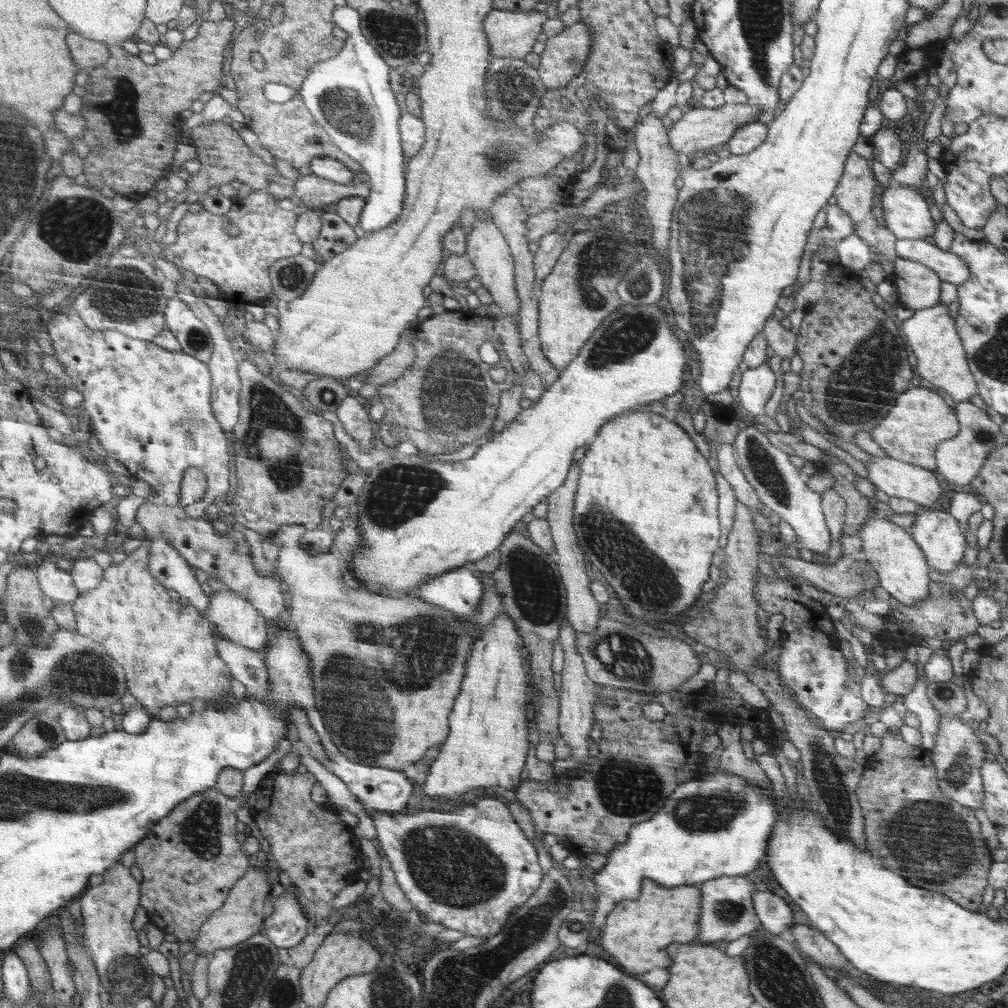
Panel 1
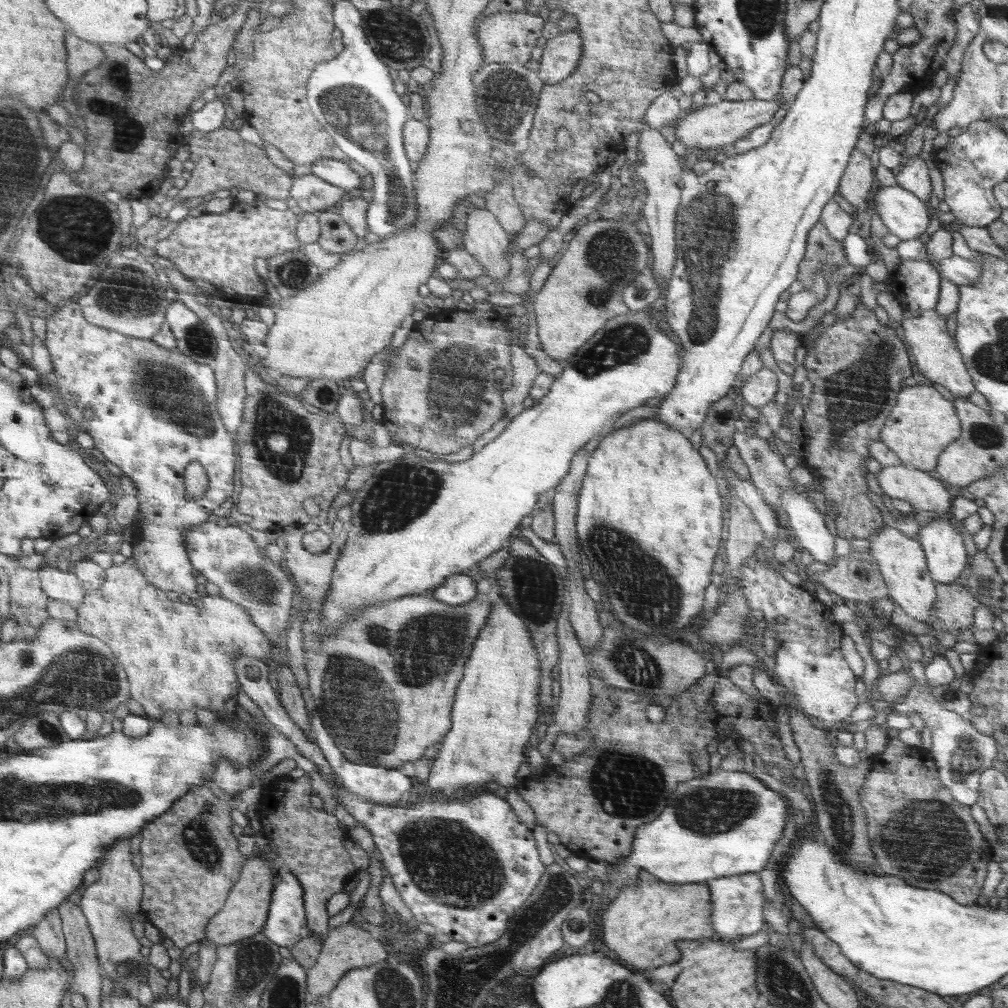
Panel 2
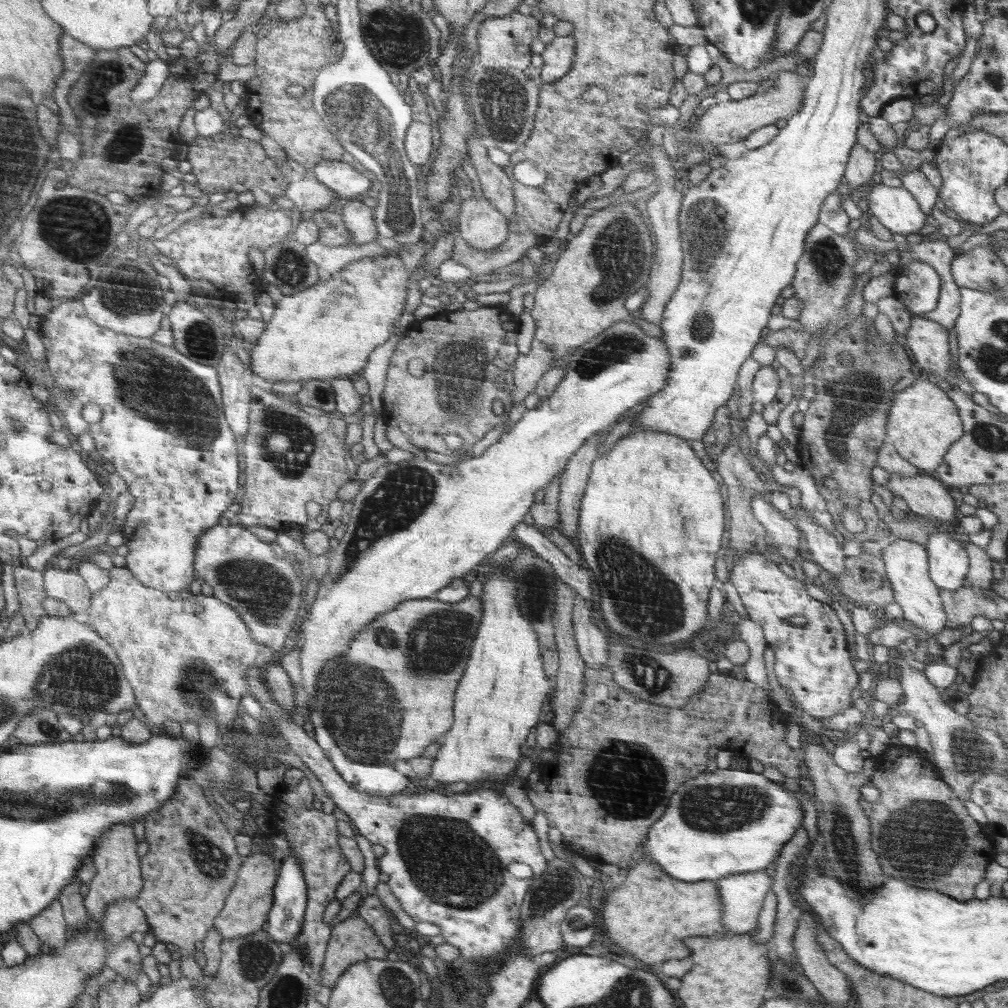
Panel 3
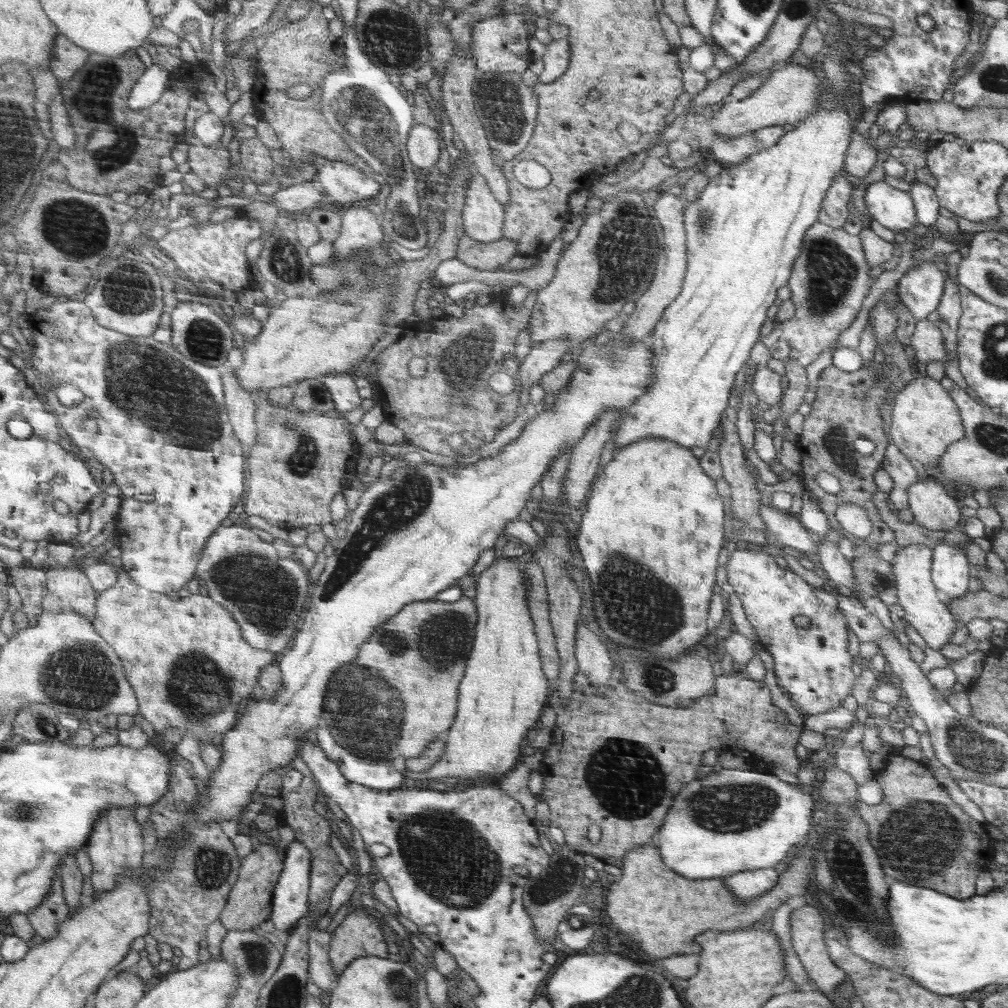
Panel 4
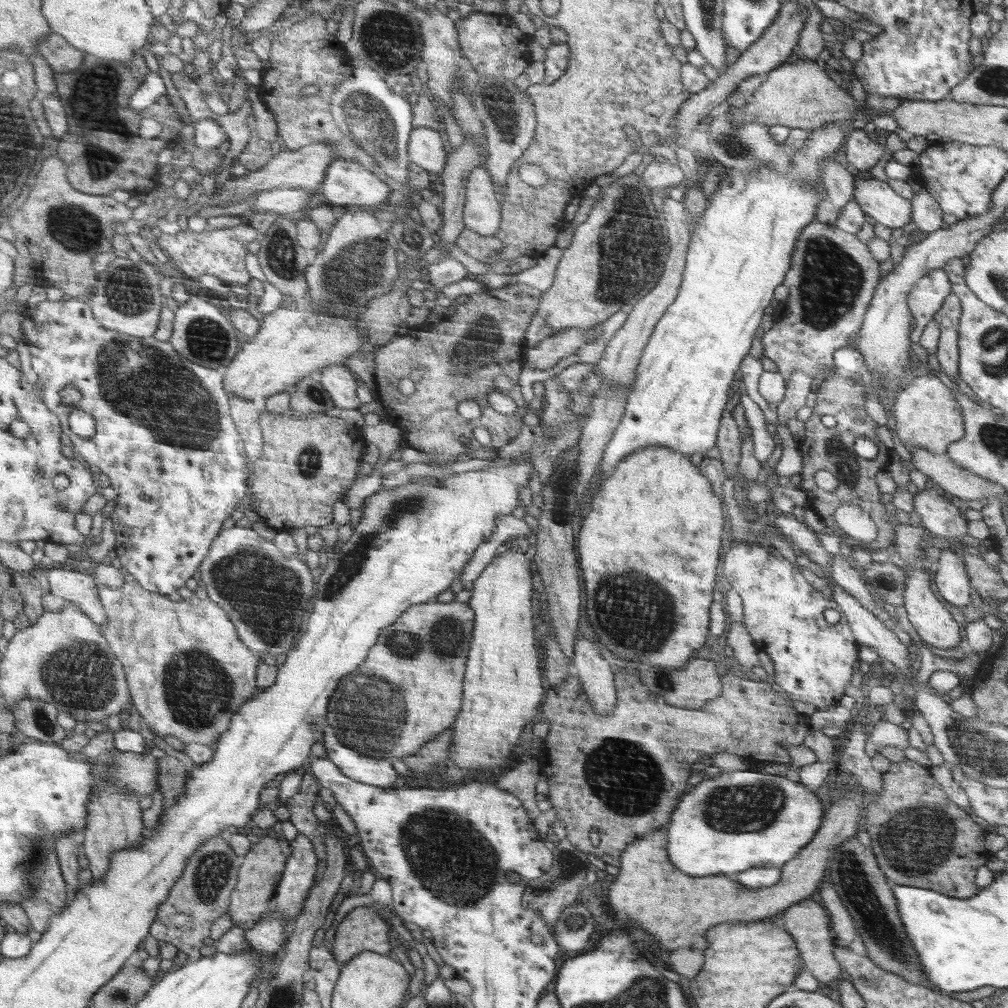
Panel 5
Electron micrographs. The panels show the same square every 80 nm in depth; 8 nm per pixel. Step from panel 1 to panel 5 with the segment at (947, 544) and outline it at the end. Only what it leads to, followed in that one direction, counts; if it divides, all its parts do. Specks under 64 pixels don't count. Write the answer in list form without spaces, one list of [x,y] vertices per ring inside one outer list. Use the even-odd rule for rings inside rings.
[[[943,549],[934,572],[934,585],[938,595],[960,614],[961,608],[970,605],[970,580],[965,561],[954,551]]]

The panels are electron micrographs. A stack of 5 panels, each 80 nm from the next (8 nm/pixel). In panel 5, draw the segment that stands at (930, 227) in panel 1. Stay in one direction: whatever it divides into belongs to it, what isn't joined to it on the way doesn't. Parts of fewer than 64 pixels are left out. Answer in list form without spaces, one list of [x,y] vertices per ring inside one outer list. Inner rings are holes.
[[[856,172],[854,176],[853,200],[860,205],[862,212],[874,218],[876,222],[880,222],[880,224],[884,224],[884,226],[895,230],[897,233],[902,230],[904,225],[912,220],[913,204],[910,200],[906,200],[896,194],[886,182],[880,182],[880,180],[876,179],[870,180],[870,178],[864,178],[864,176],[857,176]]]

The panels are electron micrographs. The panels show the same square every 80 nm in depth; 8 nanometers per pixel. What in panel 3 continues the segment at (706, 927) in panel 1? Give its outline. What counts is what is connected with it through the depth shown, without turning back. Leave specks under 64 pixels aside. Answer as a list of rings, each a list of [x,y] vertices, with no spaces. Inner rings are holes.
[[[760,872],[728,875],[715,880],[723,898],[723,923],[727,934],[756,932],[759,912],[773,878]]]

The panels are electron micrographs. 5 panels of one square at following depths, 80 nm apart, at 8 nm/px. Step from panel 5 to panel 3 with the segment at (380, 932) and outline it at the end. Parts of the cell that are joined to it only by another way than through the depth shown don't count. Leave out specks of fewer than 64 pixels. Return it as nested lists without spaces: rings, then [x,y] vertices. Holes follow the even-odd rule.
[[[360,916],[348,917],[332,928],[332,936],[328,941],[321,972],[321,980],[316,980],[322,986],[332,987],[336,984],[350,966],[361,963],[366,958],[387,958],[386,948],[382,946],[379,936],[372,932],[370,925]]]

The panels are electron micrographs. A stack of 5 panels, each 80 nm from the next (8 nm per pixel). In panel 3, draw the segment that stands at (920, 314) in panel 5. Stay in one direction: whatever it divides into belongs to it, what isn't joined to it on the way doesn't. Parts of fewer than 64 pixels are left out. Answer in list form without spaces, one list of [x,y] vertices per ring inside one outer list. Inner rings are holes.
[[[911,262],[899,271],[893,296],[896,297],[911,314],[928,314],[941,300],[942,277],[933,265],[924,262]]]

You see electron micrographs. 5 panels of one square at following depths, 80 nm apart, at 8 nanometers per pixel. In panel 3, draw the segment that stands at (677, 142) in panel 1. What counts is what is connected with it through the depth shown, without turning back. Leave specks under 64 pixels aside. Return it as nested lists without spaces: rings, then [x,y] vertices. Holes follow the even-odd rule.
[[[782,71],[773,84],[775,85],[767,91],[757,92],[753,97],[742,100],[730,99],[710,107],[701,118],[692,120],[690,127],[683,133],[684,138],[688,142],[710,146],[732,144],[743,141],[757,128],[776,125],[778,120],[794,117],[800,109],[802,94],[807,86],[804,77],[796,72]]]

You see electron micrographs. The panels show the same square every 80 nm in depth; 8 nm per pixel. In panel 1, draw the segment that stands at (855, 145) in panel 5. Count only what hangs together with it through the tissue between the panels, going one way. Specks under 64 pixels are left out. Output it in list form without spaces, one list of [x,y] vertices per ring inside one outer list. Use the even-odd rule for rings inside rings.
[[[856,152],[850,153],[849,160],[845,163],[844,176],[842,176],[833,196],[836,198],[836,204],[850,215],[853,222],[853,232],[858,234],[858,238],[871,248],[872,260],[880,263],[887,260],[892,262],[890,266],[894,266],[893,262],[898,258],[895,250],[896,236],[892,234],[888,227],[878,225],[874,215],[872,215],[872,196],[874,196],[873,192],[877,181],[873,176],[869,163],[869,160],[862,158]]]

